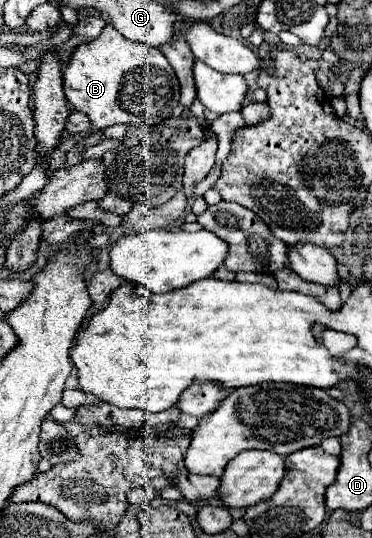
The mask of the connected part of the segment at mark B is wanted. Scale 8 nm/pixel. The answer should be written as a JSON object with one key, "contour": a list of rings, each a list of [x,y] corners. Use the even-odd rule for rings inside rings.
{"contour":[[[110,23],[96,39],[80,43],[72,51],[64,67],[64,91],[68,105],[90,117],[92,131],[116,123],[162,123],[178,105],[180,97],[178,79],[164,53],[150,45],[128,41]]]}

